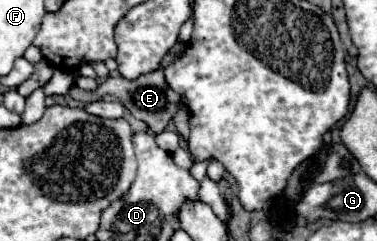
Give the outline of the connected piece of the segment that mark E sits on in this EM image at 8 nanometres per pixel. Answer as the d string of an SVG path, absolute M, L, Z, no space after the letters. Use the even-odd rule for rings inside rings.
M159 67L157 71L151 71L151 73L145 73L145 75L139 75L139 79L123 79L123 77L107 77L97 89L93 91L85 91L85 89L79 89L79 87L71 87L69 95L73 99L79 99L83 103L91 103L91 101L97 101L105 95L113 95L117 97L137 119L145 121L149 125L149 129L153 133L161 133L165 131L165 127L169 125L169 121L173 119L173 115L177 113L177 109L181 107L181 97L167 85L165 81L165 75L163 75L163 67Z

